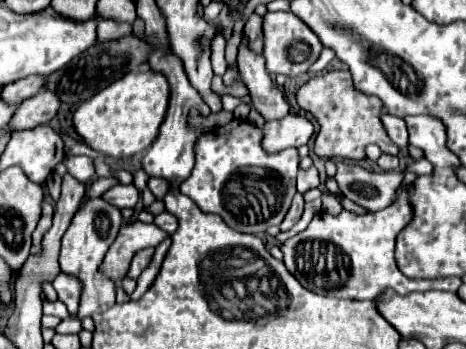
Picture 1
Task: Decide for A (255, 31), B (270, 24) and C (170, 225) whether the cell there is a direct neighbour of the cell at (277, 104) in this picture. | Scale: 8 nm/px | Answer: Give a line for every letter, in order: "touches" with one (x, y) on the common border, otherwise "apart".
A: touches (249, 45)
B: touches (265, 66)
C: apart

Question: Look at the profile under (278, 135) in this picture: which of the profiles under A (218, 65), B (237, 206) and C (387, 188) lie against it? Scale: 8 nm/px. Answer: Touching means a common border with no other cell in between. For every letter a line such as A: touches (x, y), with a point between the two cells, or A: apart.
A: apart
B: touches (272, 152)
C: apart

